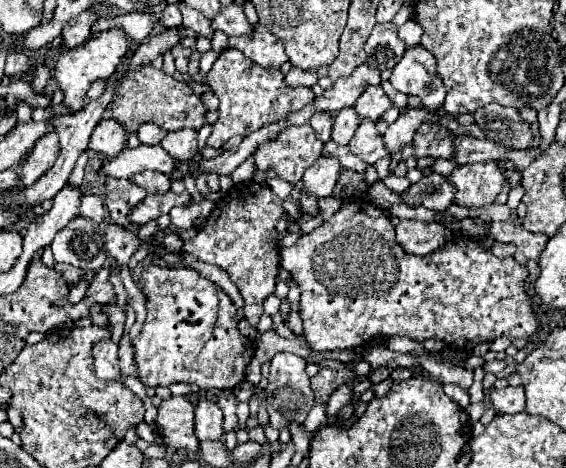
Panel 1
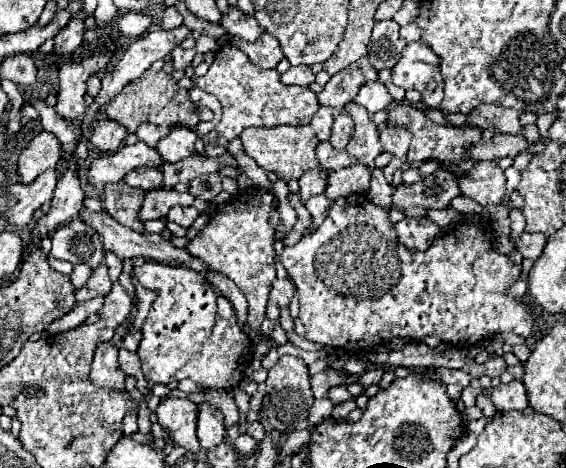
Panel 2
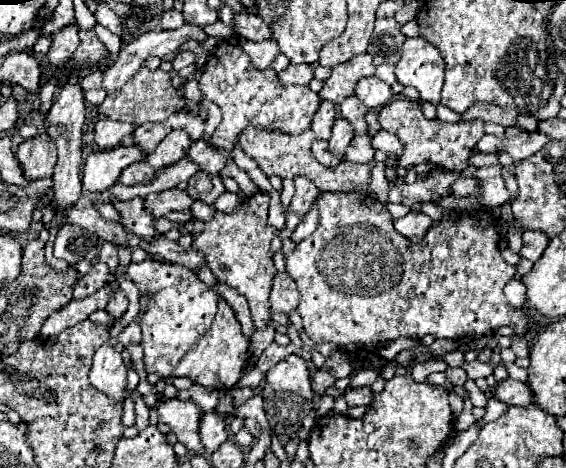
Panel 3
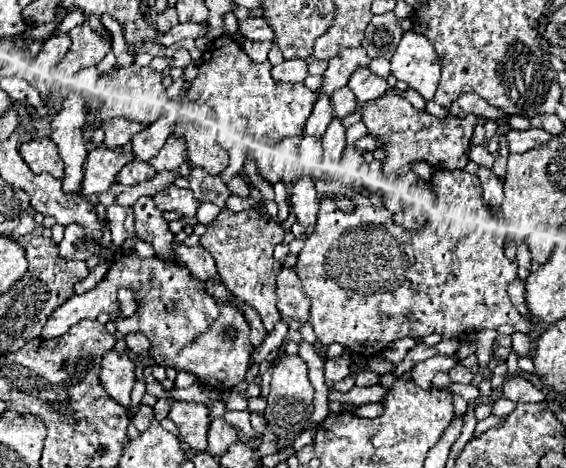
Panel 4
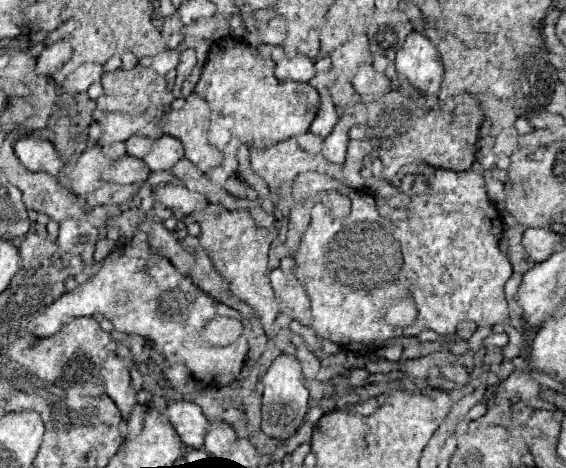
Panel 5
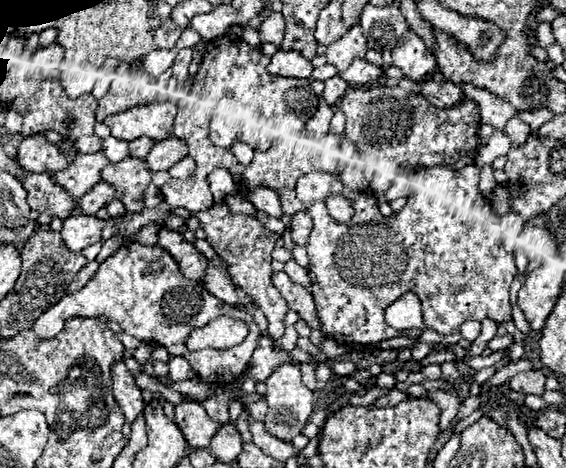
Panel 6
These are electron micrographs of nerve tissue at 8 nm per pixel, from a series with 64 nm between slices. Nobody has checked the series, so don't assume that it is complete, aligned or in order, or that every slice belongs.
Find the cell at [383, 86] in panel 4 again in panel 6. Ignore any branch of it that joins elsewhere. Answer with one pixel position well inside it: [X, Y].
[360, 73]

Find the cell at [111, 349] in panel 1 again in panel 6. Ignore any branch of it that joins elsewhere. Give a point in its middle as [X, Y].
[127, 394]

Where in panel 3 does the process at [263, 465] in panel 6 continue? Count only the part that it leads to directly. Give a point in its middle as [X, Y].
[229, 458]

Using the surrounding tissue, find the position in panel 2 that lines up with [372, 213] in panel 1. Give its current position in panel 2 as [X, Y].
[372, 213]

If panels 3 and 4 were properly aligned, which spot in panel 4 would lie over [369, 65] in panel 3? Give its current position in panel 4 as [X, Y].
[364, 64]

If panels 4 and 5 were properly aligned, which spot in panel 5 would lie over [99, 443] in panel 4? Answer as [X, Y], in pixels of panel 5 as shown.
[94, 442]

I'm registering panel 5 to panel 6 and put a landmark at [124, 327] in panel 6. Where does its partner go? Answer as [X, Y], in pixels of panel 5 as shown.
[119, 325]

